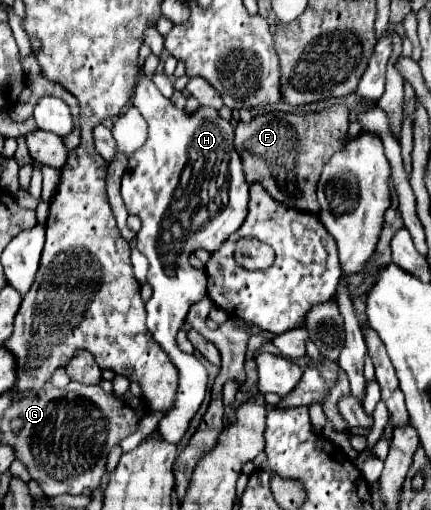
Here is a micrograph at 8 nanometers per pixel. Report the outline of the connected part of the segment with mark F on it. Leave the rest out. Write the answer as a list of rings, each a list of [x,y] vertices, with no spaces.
[[[333,104],[317,114],[271,114],[257,116],[249,124],[239,122],[235,126],[235,150],[241,156],[245,180],[251,186],[259,182],[277,202],[293,204],[295,210],[317,214],[317,182],[323,166],[331,156],[343,150],[343,142],[349,128],[349,108]]]

